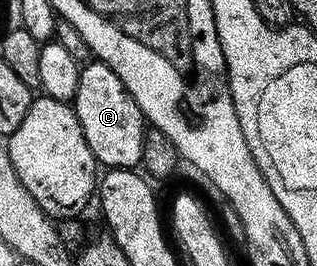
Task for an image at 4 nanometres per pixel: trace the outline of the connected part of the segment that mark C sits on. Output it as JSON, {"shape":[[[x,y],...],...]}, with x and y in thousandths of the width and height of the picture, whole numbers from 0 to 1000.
{"shape":[[[281,226],[252,252],[246,338],[224,395],[262,481],[262,526],[287,556],[293,590],[322,628],[360,639],[416,639],[442,628],[451,586],[451,526],[464,485],[457,425],[426,391],[401,346],[388,301],[344,263],[334,233]]]}

